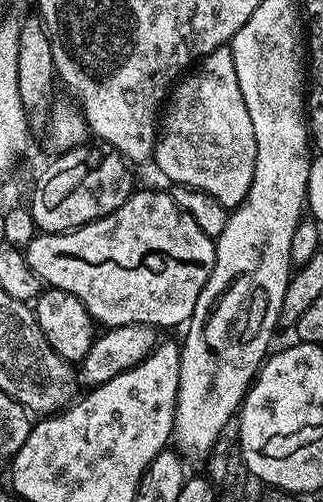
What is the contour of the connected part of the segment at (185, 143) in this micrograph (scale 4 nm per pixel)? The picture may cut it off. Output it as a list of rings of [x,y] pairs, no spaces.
[[[225,45],[211,51],[173,86],[162,111],[162,126],[156,137],[154,164],[169,179],[169,184],[198,189],[231,209],[244,200],[254,181],[255,160],[254,121],[250,121],[250,112],[242,97],[242,85],[238,85],[234,53],[231,46]]]

